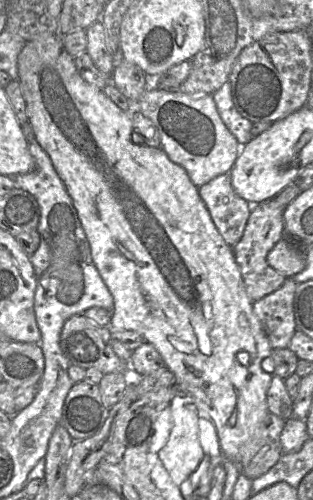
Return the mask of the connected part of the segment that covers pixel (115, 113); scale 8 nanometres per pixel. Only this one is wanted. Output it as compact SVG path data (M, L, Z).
M56 33L25 43L17 59L18 82L35 139L50 157L73 202L89 243L93 263L113 297L113 309L108 328L111 331L136 331L146 342L158 350L165 366L175 375L178 387L194 400L199 410L209 414L212 424L216 427L224 459L236 462L241 473L241 466L248 464L254 457L254 434L257 432L260 422L269 413L266 394L273 375L263 370L261 362L264 358L272 355L273 348L260 320L253 312L253 302L246 293L240 269L235 260L233 246L228 245L221 236L199 195L199 187L193 184L186 170L171 161L161 147L147 146L134 138L131 112L121 110L102 90L87 83L80 76L74 63L74 57L65 49L62 36L60 33Z

